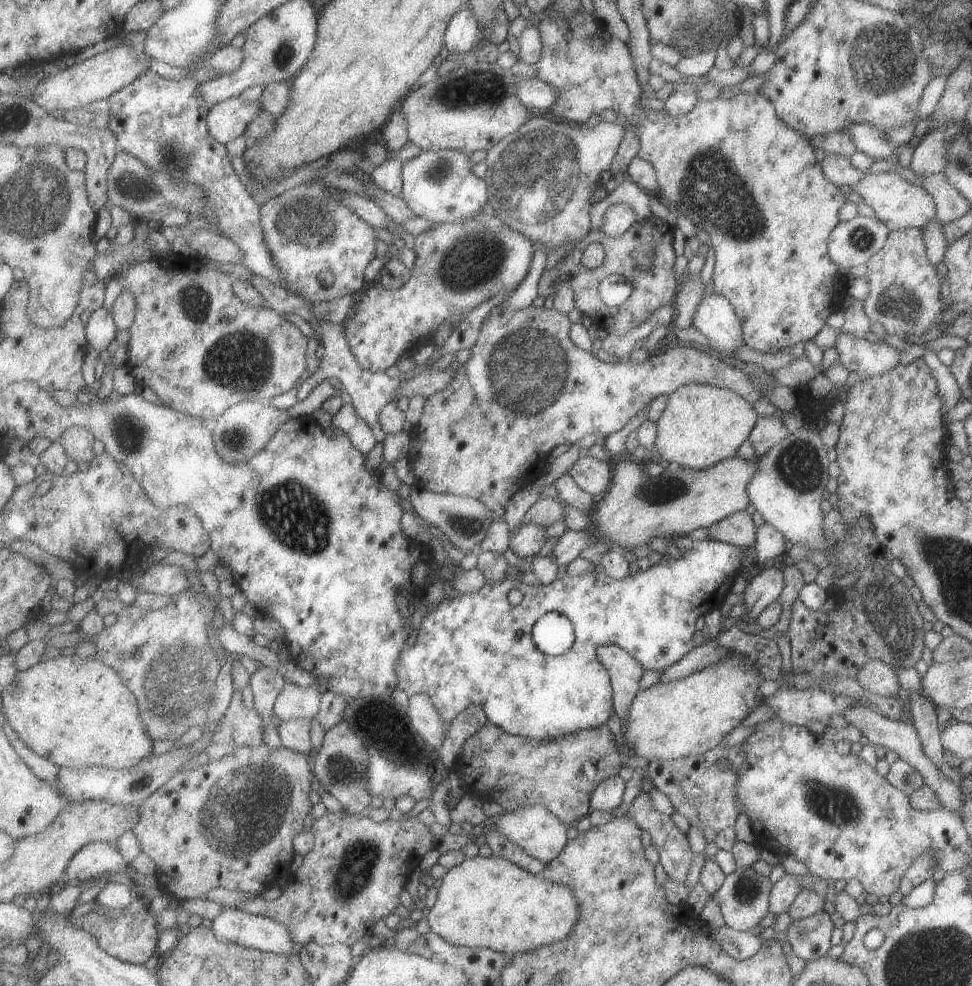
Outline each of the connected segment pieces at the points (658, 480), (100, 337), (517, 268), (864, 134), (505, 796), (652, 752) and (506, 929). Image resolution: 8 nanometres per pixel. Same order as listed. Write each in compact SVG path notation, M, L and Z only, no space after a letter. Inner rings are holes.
M733 456L698 471L683 467L665 469L652 478L628 457L619 460L608 489L596 499L588 514L590 522L584 532L592 537L593 544L604 542L608 550L619 548L628 554L635 546L655 546L697 528L708 529L735 511L745 511L750 504L745 485L754 473L754 462L758 459L755 457L745 461Z
M100 308L92 312L85 325L90 346L102 355L113 340L120 345L126 345L131 337L130 329L118 330L113 312L109 312L107 308Z
M488 210L464 223L440 223L434 229L415 238L415 266L411 280L399 290L390 291L383 284L375 284L360 292L361 300L346 322L346 335L359 364L370 371L384 371L393 366L405 350L415 354L423 345L431 343L437 328L447 320L453 327L481 302L496 294L511 294L525 278L534 244L522 232L513 230L498 214Z
M867 123L850 124L845 132L851 137L857 151L870 156L874 161L887 159L898 145L887 140L883 131Z
M487 722L481 730L473 733L464 742L459 754L463 762L472 765L477 771L477 788L485 792L487 798L499 802L505 811L527 805L543 805L566 826L574 825L590 812L588 800L598 782L619 774L619 746L611 739L609 730L599 727L585 728L567 733L564 737L551 740L537 740L521 735L512 735L495 723Z
M733 654L729 659L688 674L685 678L648 686L633 697L624 720L621 721L620 730L624 744L635 757L641 756L648 761L668 761L687 755L703 754L706 750L716 747L725 734L740 725L741 720L761 704L762 698L756 691L761 682L763 678L757 668L751 666L745 656Z
M494 854L468 858L449 869L437 885L437 899L427 916L431 930L454 945L485 947L507 957L565 938L579 914L576 898L567 887L538 880Z

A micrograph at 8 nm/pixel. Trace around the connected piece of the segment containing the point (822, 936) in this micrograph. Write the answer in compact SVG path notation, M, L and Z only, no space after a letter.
M824 911L812 914L811 916L792 920L784 930L786 941L792 950L792 954L799 957L801 960L812 961L822 957L827 950L831 948L831 932L833 932L833 924L829 919L829 914Z

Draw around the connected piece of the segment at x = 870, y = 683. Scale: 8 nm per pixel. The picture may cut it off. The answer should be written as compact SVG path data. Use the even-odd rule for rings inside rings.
M873 659L861 665L857 669L855 678L869 692L886 697L897 695L899 684L895 671L882 659Z

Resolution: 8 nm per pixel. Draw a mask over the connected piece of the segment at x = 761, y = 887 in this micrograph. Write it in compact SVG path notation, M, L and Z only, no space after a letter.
M736 867L731 874L725 875L721 886L712 892L712 898L720 908L727 927L736 931L750 931L768 912L770 886L767 877L756 874L752 867Z

